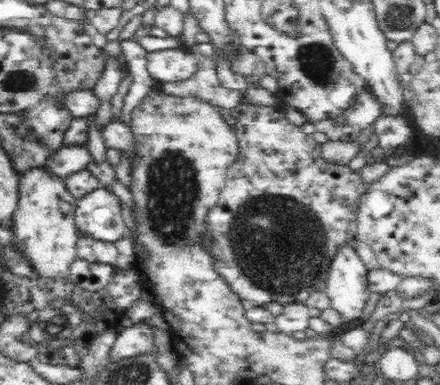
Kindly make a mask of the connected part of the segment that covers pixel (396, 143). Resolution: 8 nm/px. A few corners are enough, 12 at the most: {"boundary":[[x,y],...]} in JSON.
{"boundary":[[380,116],[378,148],[397,151],[411,138],[404,117]]}

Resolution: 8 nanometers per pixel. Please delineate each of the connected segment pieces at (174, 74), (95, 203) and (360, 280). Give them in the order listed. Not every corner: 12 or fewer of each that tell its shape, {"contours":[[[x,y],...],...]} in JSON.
{"contours":[[[184,46],[148,51],[159,84],[194,76],[198,59]],[[99,186],[77,199],[80,236],[125,237],[120,201]],[[355,240],[330,261],[324,290],[345,321],[363,317],[370,294]]]}

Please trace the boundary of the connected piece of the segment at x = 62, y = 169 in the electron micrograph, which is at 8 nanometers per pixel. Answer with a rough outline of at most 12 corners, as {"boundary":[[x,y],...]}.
{"boundary":[[85,145],[61,146],[41,168],[63,179],[93,160]]}

